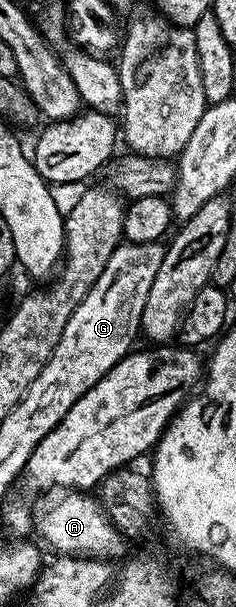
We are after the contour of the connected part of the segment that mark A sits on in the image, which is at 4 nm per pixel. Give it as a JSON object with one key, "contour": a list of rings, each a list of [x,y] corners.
{"contour":[[[73,490],[62,500],[57,500],[45,513],[40,513],[35,528],[41,536],[54,548],[54,553],[62,556],[76,556],[80,558],[92,558],[97,562],[109,562],[124,550],[126,541],[123,539],[117,527],[114,526],[109,517],[105,515],[104,508],[92,495],[82,494]]]}

